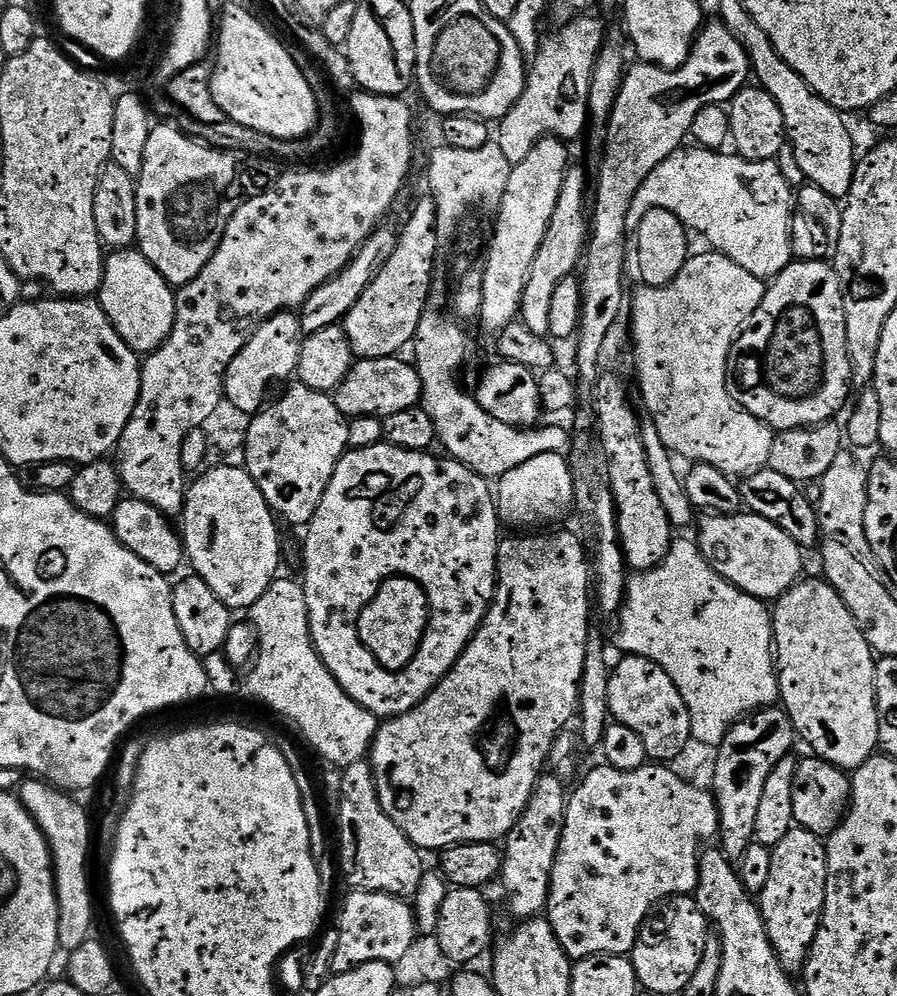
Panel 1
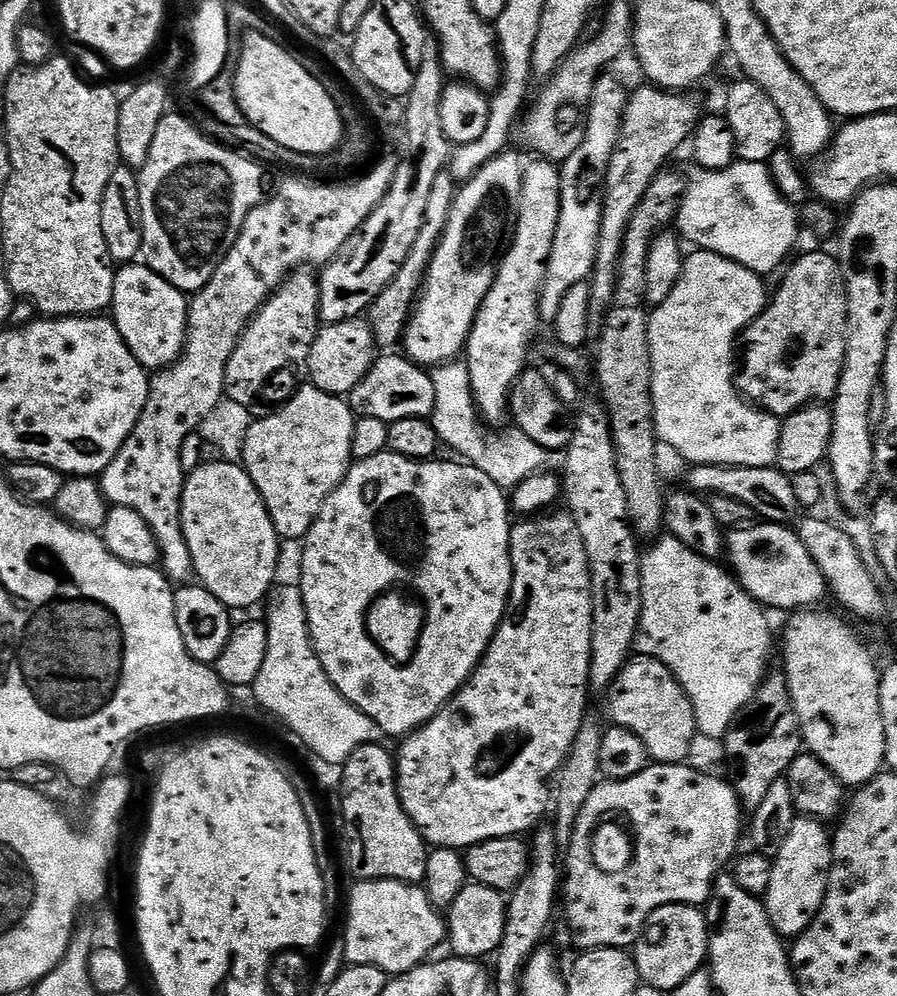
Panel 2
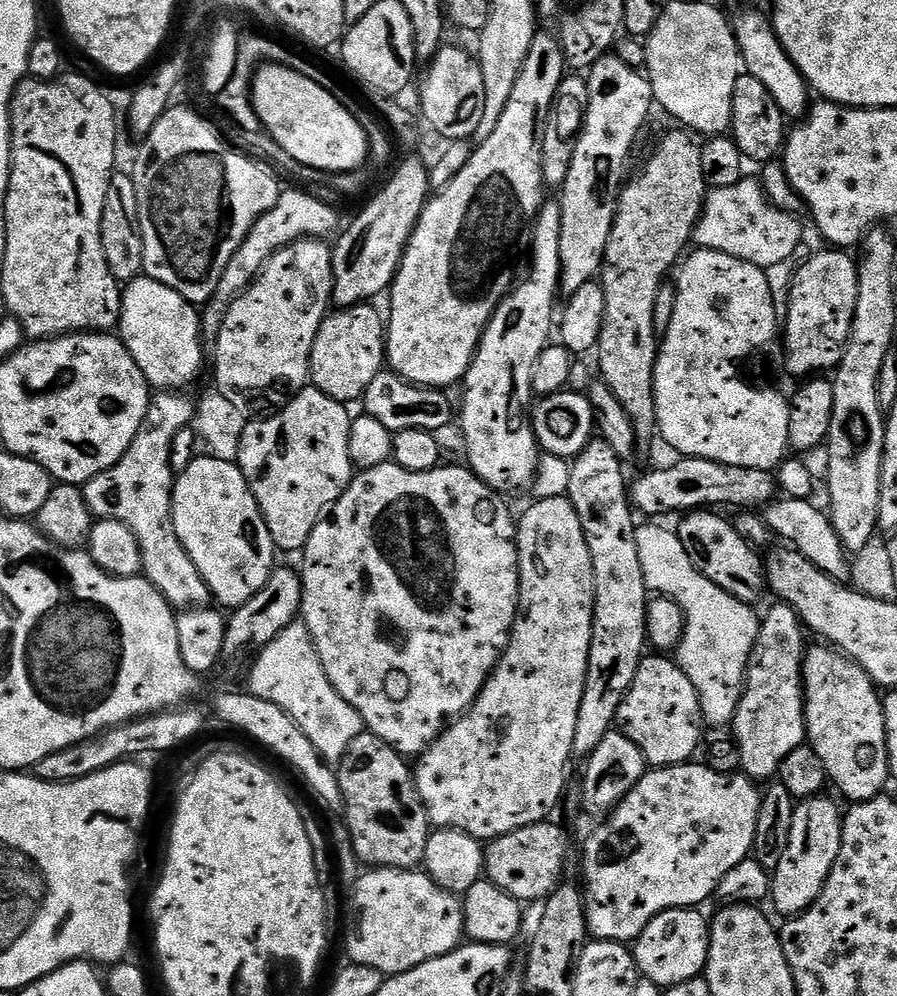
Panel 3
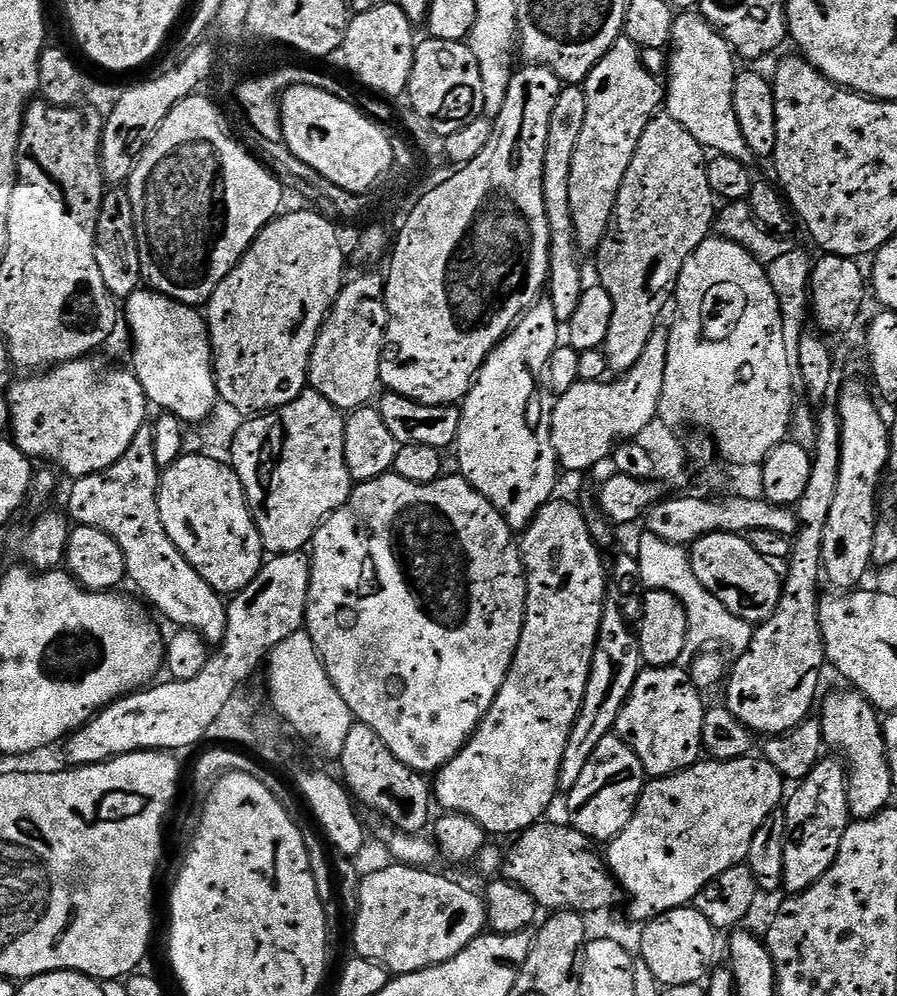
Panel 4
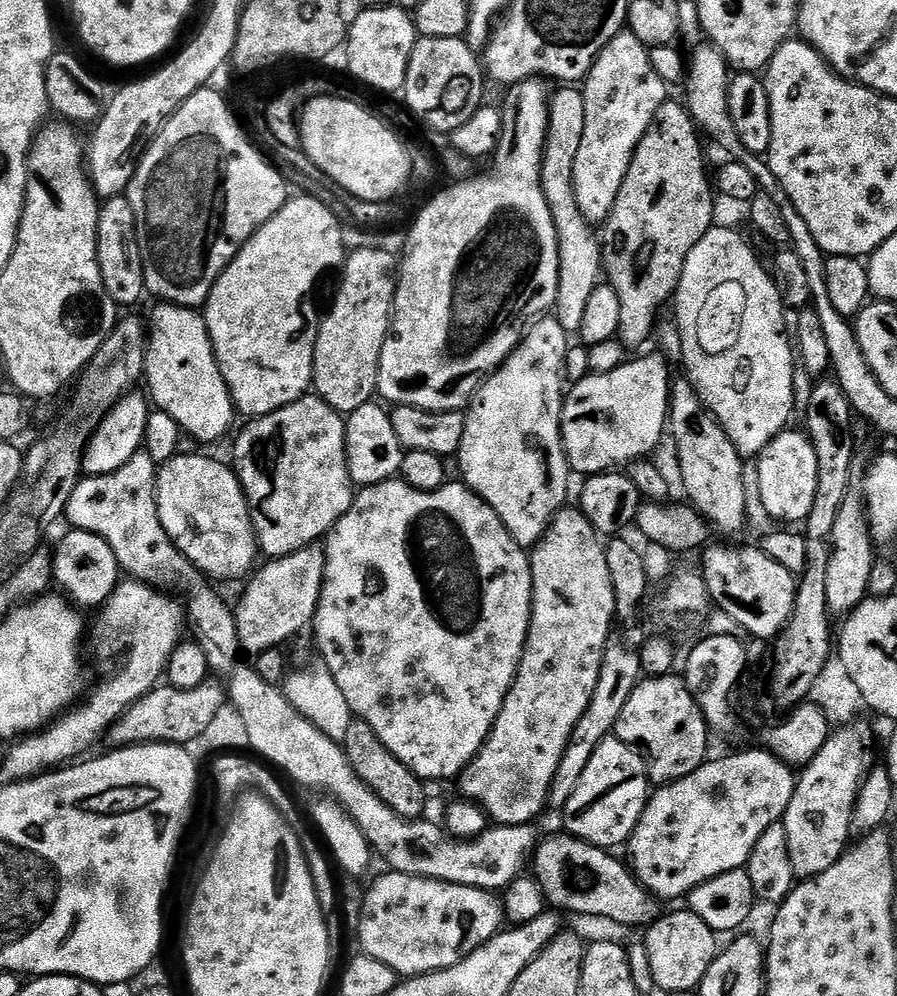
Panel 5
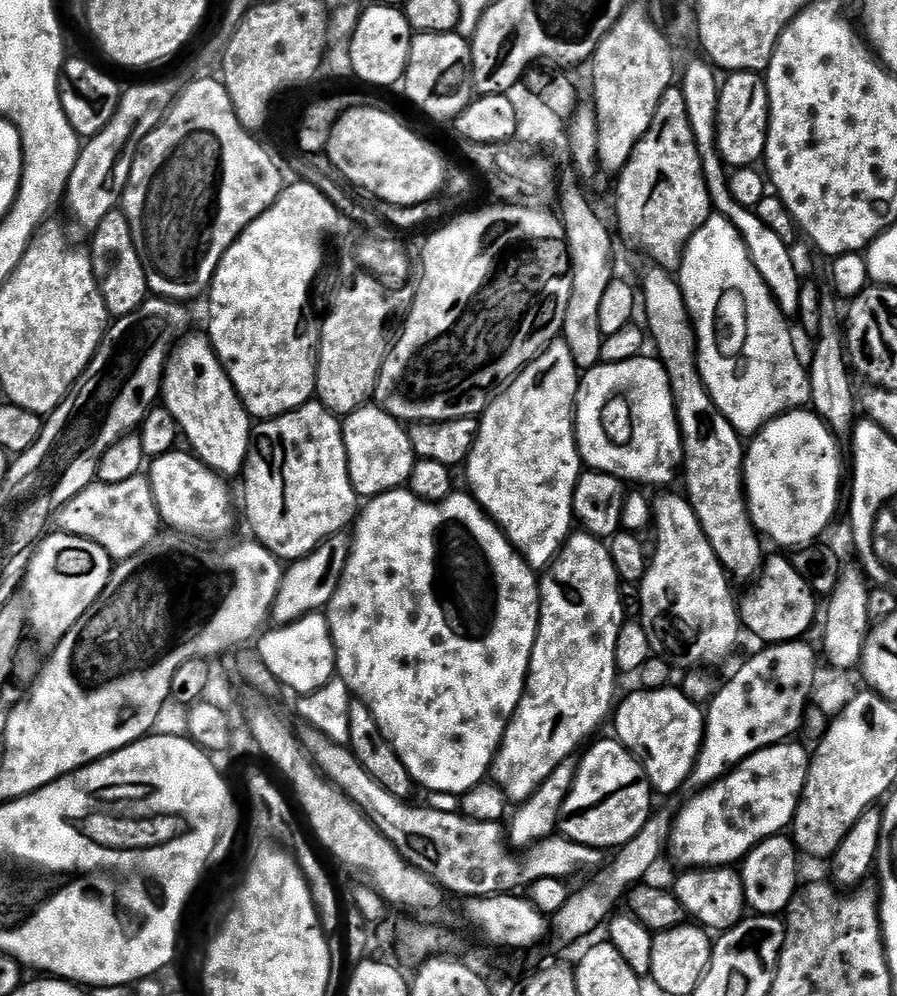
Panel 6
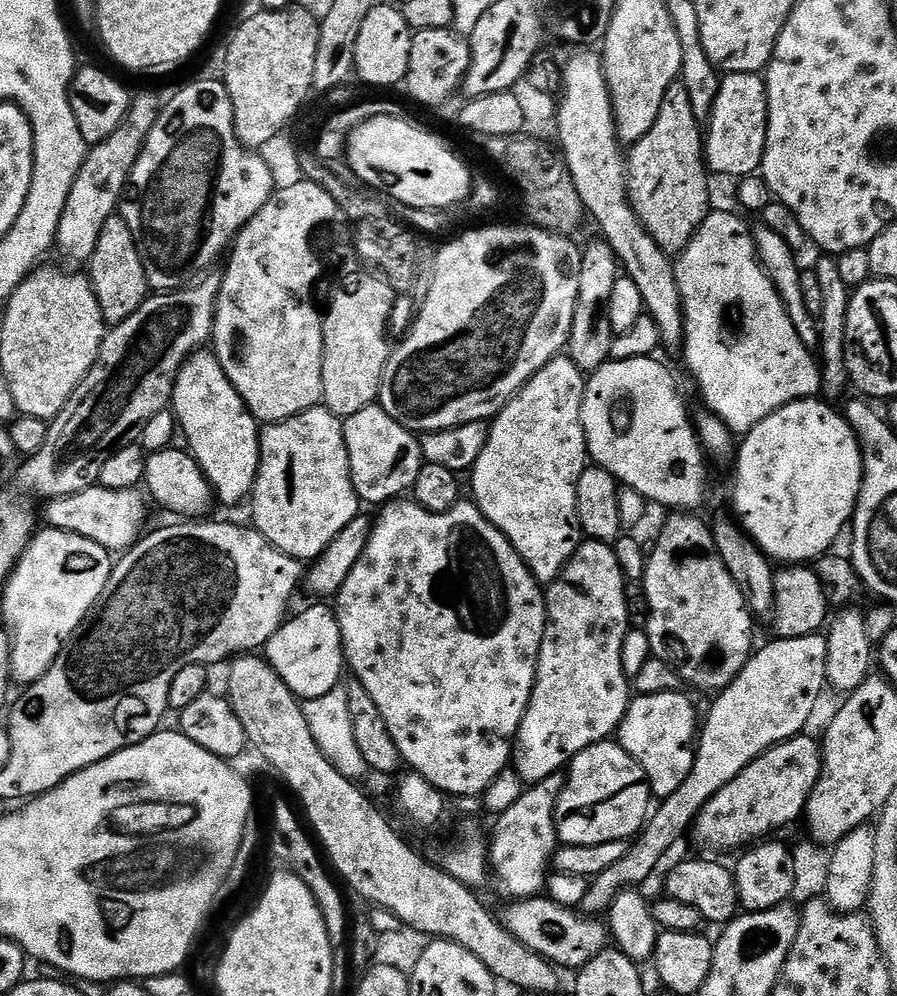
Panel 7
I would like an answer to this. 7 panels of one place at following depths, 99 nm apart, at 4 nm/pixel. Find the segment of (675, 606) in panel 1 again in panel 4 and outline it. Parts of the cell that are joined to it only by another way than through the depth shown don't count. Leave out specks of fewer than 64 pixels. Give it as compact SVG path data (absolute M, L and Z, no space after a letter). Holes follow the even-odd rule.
M645 531L643 535L640 545L634 549L640 567L639 583L644 583L644 588L648 590L668 591L684 604L688 615L687 651L699 654L709 646L723 646L725 649L733 648L733 653L736 654L745 652L752 641L753 625L730 614L730 610L726 610L726 606L722 606L722 602L718 602L718 598L714 598L714 594L710 594L710 590L702 586L702 582L698 582L689 553L681 545L662 542L662 538L649 531Z

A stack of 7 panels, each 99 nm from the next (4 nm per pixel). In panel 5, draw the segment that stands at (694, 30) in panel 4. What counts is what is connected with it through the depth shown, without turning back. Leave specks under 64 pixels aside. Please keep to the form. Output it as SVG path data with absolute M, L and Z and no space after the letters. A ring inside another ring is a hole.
M708 50L701 62L696 63L693 68L688 72L688 79L686 85L688 84L688 109L692 114L692 118L696 121L697 127L706 132L708 130L709 134L712 136L713 140L724 150L730 151L729 157L738 161L740 164L746 165L747 169L754 174L756 181L760 186L760 190L769 195L773 203L776 203L777 208L781 210L781 215L784 214L784 208L780 208L780 204L784 204L784 200L789 200L788 204L791 204L790 196L783 189L782 184L778 182L778 178L774 177L773 172L770 170L767 161L760 157L757 153L750 152L746 150L744 145L737 136L737 128L734 126L733 118L728 112L728 86L730 83L730 68L727 60L724 59L721 54L715 50Z

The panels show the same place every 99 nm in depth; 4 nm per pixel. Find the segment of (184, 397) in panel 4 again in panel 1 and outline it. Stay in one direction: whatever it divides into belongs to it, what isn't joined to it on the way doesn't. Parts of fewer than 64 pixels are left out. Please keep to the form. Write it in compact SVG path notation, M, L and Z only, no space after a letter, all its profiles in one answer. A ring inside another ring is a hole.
M116 250L105 259L98 303L118 334L137 354L157 352L170 338L176 317L176 292L138 250Z

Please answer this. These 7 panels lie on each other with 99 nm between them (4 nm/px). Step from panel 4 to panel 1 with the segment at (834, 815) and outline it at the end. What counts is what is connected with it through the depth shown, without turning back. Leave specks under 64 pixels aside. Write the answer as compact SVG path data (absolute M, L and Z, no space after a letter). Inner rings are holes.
M794 826L772 849L770 862L770 879L766 881L766 890L758 894L760 913L766 926L766 934L778 954L778 962L789 974L803 973L808 960L808 951L812 948L814 938L820 929L820 919L824 916L824 899L826 898L826 878L828 877L828 849L821 837L810 830Z

